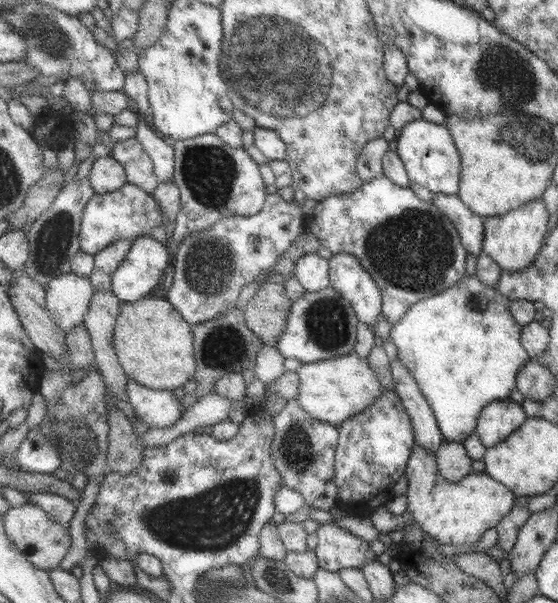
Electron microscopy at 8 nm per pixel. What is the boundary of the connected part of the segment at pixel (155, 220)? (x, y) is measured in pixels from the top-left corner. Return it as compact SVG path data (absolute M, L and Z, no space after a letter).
M128 183L112 193L96 194L88 202L83 215L81 251L95 256L114 242L151 235L154 227L163 227L166 223L166 213L162 211L158 199L141 186Z

